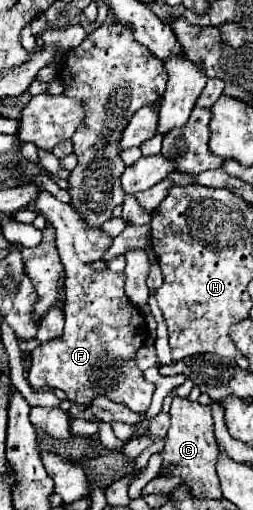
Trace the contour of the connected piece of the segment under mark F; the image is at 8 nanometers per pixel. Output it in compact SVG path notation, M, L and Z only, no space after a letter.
M40 191L34 207L56 229L56 245L66 269L66 327L62 339L38 345L32 351L30 385L62 389L72 403L90 405L92 399L104 395L136 413L146 413L156 385L148 383L136 367L136 353L148 339L144 315L124 295L124 273L112 273L110 269L94 271L90 267L94 261L104 261L112 237L102 229L88 227L72 205L58 201L48 191Z

